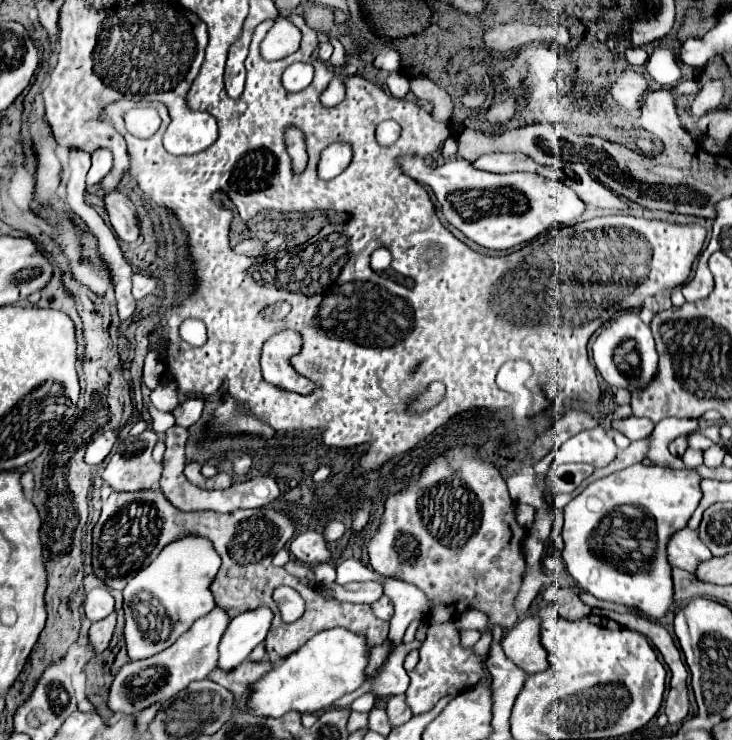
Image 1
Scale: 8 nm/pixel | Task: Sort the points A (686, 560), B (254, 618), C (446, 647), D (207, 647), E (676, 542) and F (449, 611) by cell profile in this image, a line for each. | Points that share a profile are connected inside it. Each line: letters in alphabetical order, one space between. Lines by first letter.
A E
B
C
D
F

